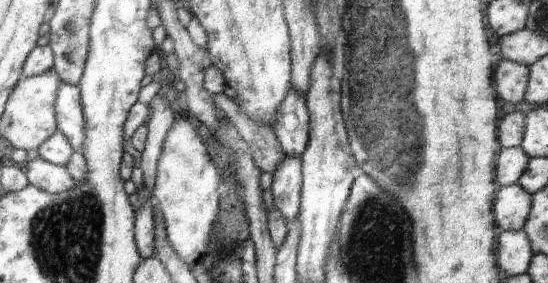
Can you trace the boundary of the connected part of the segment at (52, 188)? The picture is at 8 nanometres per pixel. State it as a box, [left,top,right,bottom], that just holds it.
[22,157,75,195]

